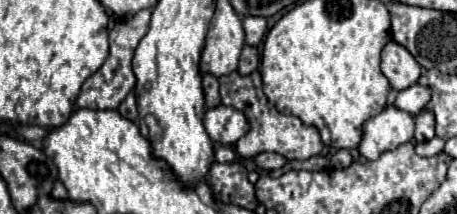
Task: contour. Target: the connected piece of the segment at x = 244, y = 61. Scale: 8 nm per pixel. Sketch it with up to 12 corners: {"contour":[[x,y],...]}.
{"contour":[[244,45],[238,71],[242,75],[258,69],[258,49]]}

